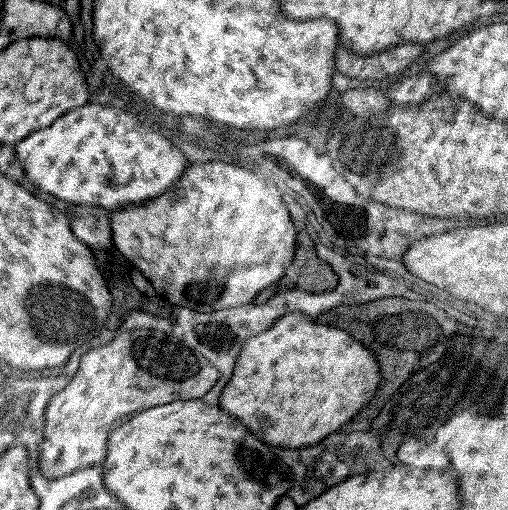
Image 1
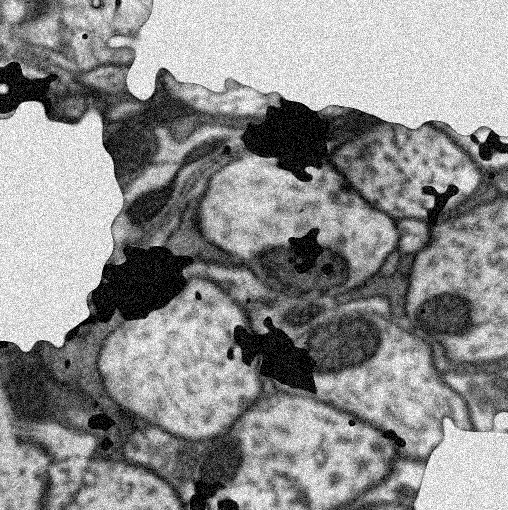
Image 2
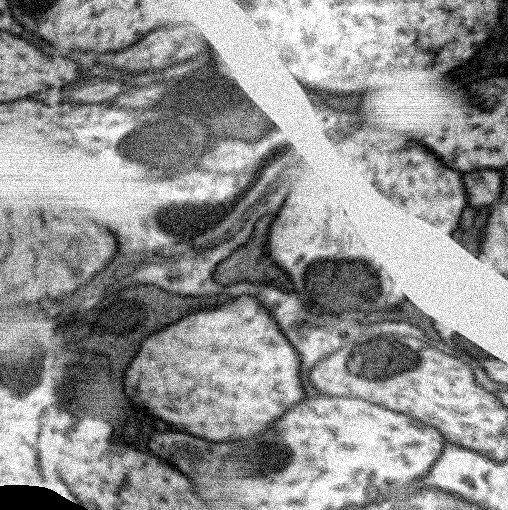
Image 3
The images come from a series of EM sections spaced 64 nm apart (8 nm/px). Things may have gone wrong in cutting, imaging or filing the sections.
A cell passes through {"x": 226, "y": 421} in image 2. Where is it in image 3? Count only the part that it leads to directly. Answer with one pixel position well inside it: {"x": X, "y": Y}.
{"x": 220, "y": 375}

